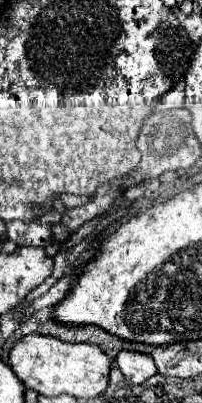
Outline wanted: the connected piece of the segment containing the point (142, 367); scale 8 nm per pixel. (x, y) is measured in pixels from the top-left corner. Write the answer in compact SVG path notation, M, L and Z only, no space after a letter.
M121 351L115 361L117 361L117 367L121 369L121 373L125 375L125 379L133 385L141 385L157 373L153 359L149 355L143 355L143 353Z

